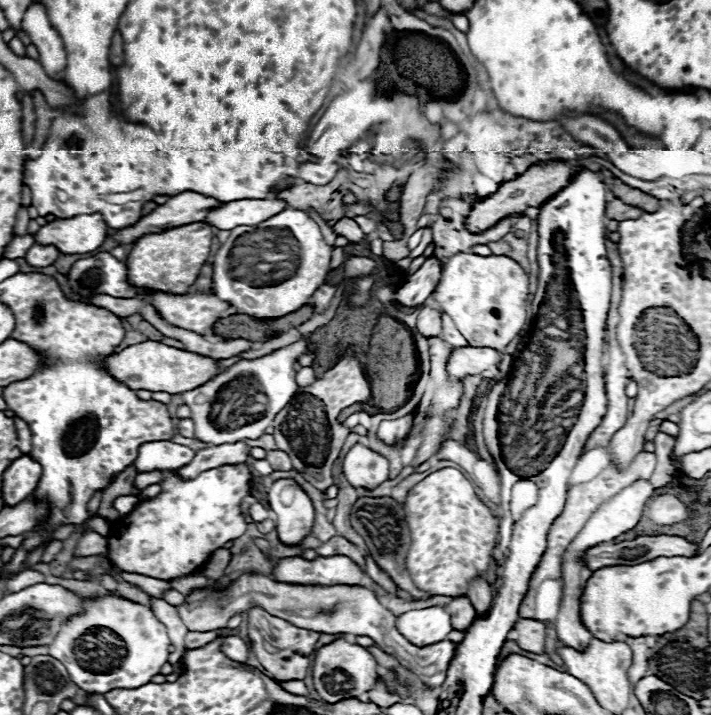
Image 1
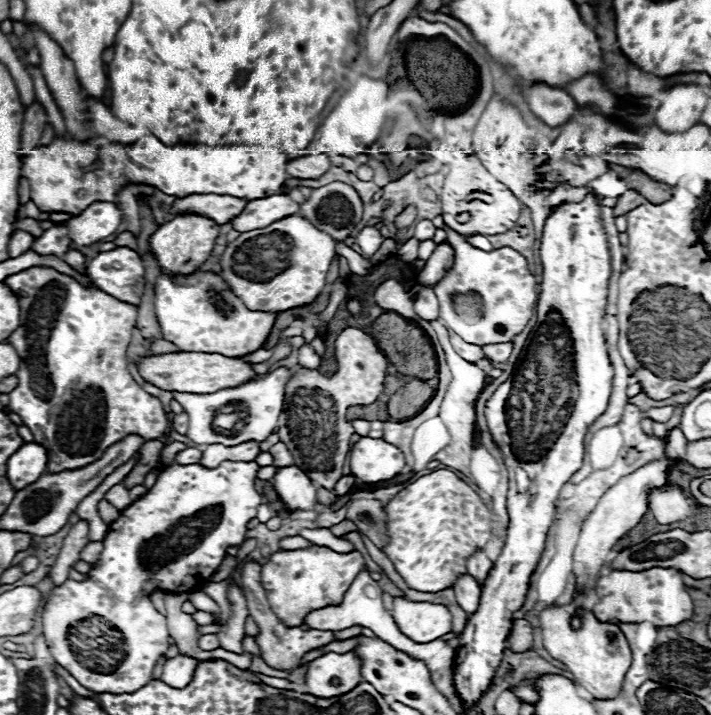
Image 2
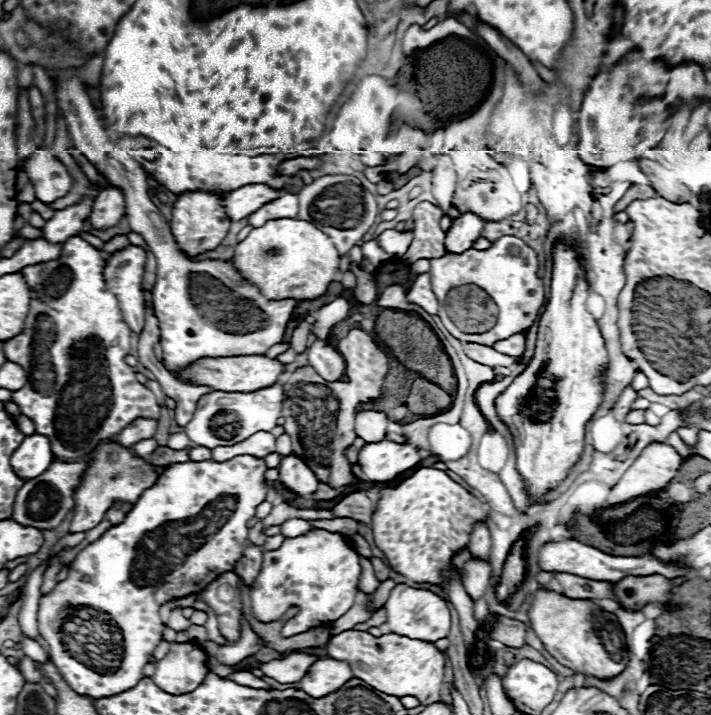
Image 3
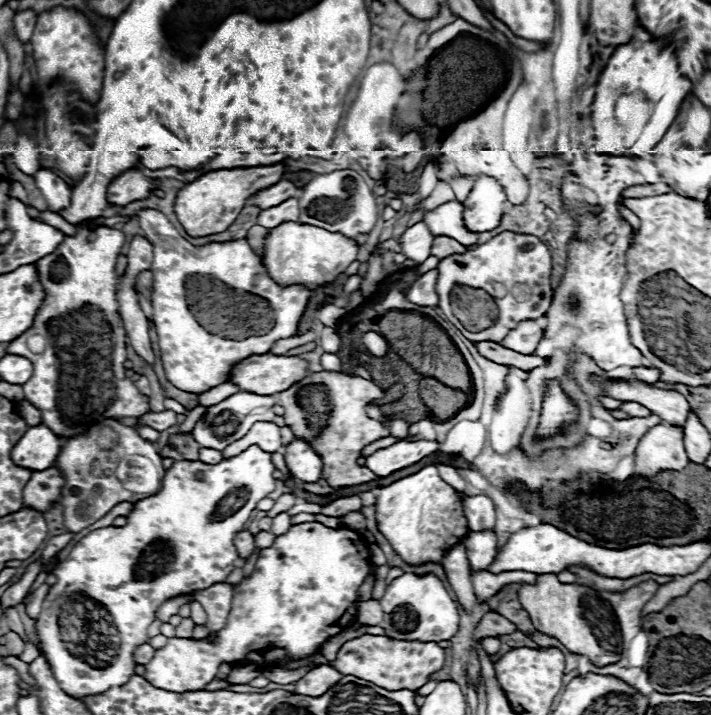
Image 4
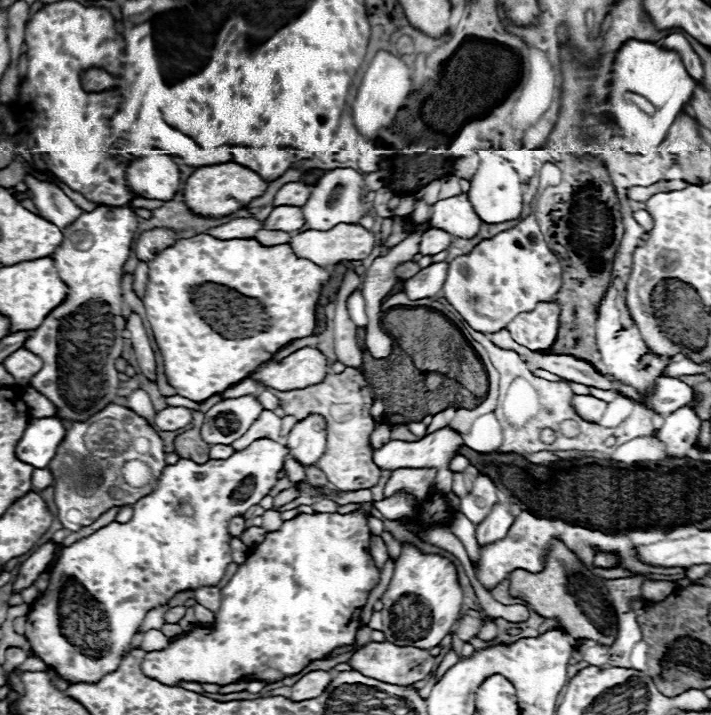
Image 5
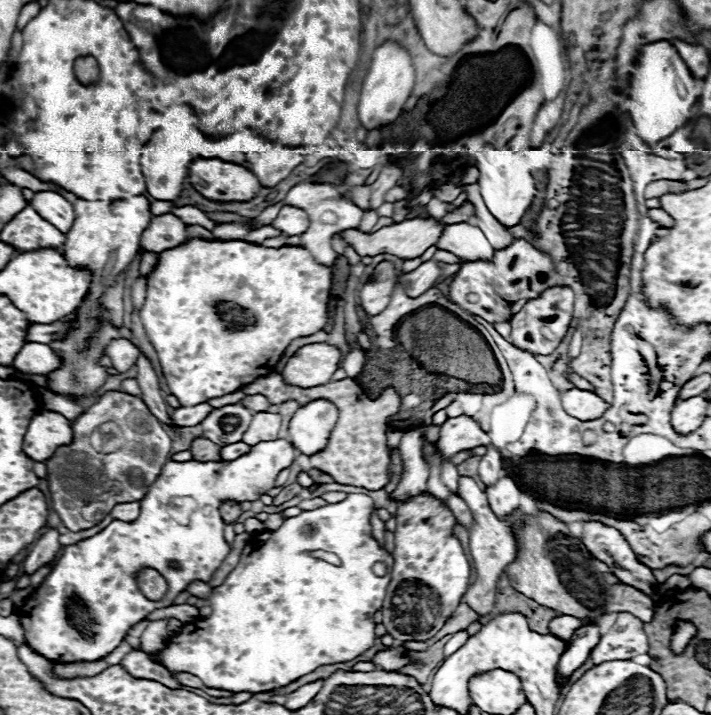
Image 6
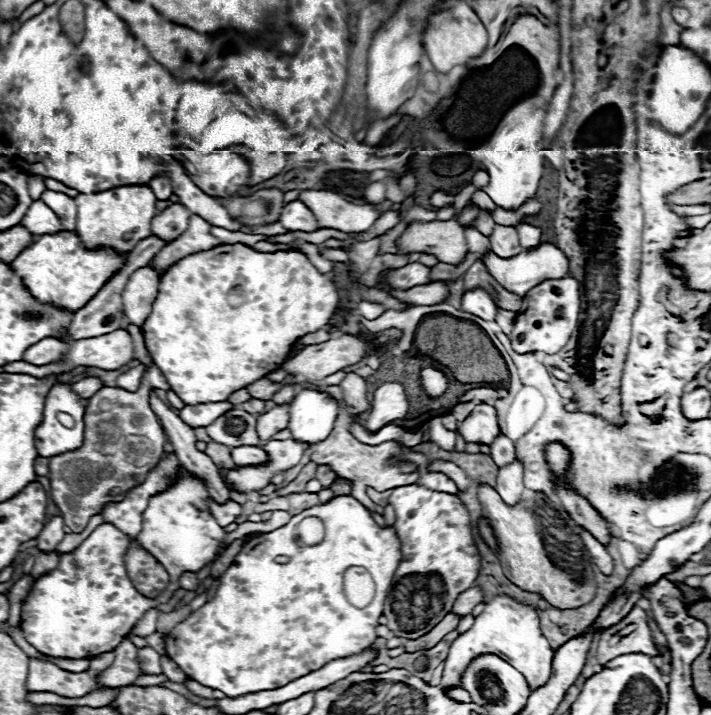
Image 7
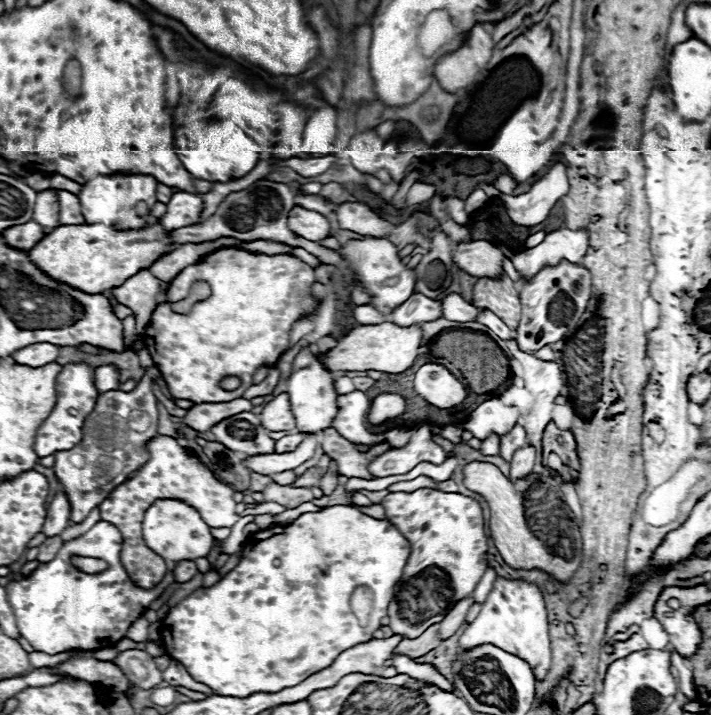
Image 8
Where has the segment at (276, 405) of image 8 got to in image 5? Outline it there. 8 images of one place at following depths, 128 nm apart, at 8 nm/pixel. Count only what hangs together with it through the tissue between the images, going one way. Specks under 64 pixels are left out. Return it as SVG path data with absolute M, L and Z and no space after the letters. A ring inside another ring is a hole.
M262 410L262 414L246 430L246 434L240 436L238 440L234 440L234 444L230 444L230 446L236 448L236 450L246 448L246 444L252 444L254 440L260 440L260 438L280 440L280 416L276 416L270 410Z

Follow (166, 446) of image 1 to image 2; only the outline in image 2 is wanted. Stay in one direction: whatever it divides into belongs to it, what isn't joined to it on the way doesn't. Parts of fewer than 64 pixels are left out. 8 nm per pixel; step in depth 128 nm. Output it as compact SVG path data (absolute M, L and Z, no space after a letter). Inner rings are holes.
M186 448L176 454L178 464L198 464L202 460L202 452L198 448Z

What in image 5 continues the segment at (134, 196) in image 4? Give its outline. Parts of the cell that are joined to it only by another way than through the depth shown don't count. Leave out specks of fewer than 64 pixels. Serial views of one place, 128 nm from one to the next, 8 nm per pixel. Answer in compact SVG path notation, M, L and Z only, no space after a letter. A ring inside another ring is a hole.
M158 146L134 160L126 172L128 184L138 196L150 200L172 200L180 188L178 162Z

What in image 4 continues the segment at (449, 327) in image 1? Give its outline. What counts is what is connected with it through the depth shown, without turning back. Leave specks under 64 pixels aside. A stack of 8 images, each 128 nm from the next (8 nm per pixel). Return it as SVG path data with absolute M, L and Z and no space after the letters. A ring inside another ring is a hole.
M490 340L478 342L476 348L480 350L480 354L484 354L488 360L492 360L496 364L506 364L506 366L514 366L514 368L522 368L522 370L534 370L538 366L548 364L548 360L542 356L520 354L520 352L514 352L502 344L498 344L498 342L490 342Z

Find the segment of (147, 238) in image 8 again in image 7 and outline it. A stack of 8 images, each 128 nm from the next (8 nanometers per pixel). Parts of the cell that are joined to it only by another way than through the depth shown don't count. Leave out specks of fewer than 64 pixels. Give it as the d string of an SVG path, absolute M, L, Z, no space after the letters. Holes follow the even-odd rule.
M60 230L56 234L44 234L36 238L32 246L22 250L18 258L12 262L16 272L22 272L22 280L30 292L34 292L36 300L54 302L58 306L78 310L88 304L98 290L124 266L128 252L118 254L106 248L86 248L78 234Z

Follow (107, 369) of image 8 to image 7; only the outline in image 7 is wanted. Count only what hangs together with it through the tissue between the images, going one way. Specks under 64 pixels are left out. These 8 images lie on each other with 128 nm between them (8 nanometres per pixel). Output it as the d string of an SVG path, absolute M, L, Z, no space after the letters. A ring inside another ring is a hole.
M82 378L74 384L74 390L80 394L80 396L94 396L94 392L98 392L98 388L102 388L104 382L100 378Z

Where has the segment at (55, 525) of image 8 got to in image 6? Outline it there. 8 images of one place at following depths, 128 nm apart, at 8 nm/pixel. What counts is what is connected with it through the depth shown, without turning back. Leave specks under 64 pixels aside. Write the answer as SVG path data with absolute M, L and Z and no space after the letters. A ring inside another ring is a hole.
M48 528L48 532L44 536L40 536L32 548L32 552L28 554L28 558L24 560L24 572L26 574L34 574L38 568L54 562L54 558L60 552L60 542L58 542L58 530Z

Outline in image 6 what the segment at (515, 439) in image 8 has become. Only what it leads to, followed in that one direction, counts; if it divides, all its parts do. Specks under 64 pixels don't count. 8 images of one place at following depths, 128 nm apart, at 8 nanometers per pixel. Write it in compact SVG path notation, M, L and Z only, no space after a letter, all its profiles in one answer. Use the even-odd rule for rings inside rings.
M488 446L488 452L482 456L480 460L480 478L484 480L486 486L494 484L494 480L498 480L498 476L502 476L504 472L504 456L500 452L500 448L496 446Z

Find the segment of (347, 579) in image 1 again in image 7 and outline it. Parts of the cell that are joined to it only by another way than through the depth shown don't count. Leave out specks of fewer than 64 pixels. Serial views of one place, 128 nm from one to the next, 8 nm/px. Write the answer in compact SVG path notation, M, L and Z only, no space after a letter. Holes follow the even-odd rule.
M340 496L330 504L308 508L298 516L292 516L286 526L268 534L250 536L244 542L234 564L224 572L214 598L196 612L190 612L166 634L166 656L172 658L190 680L196 680L206 688L220 690L230 698L248 692L280 688L290 680L298 680L322 668L338 656L350 656L350 652L360 652L362 648L374 644L378 638L374 630L378 626L378 618L382 616L384 602L400 560L402 550L396 530L392 526L378 526L356 498ZM308 516L316 516L324 522L324 540L316 546L304 546L296 538L296 526ZM354 538L392 538L392 542L364 542ZM276 556L288 556L288 562L278 564L274 562ZM350 566L368 570L378 590L378 606L370 606L370 610L356 610L346 602L342 580Z

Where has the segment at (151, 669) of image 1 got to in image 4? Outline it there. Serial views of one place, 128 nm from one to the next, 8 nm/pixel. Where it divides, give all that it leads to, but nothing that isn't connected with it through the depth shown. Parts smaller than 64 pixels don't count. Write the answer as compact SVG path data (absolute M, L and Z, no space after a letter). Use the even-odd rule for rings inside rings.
M256 444L218 464L178 460L166 470L162 490L134 504L126 526L98 528L72 548L68 558L54 568L58 580L50 586L40 618L36 620L40 652L46 656L54 678L68 696L82 698L126 684L136 668L132 652L138 644L148 642L146 628L154 622L158 606L178 594L192 594L226 580L240 562L232 542L234 534L246 526L256 504L274 492L274 470L272 454ZM78 592L90 596L90 600L98 600L110 612L114 630L118 632L118 656L106 668L90 668L90 664L70 654L62 642L58 604L62 604L60 598L68 600Z

